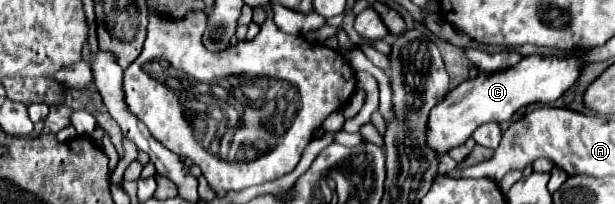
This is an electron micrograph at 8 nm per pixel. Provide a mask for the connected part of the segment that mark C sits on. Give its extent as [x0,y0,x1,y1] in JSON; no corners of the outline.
[425,56,581,156]

